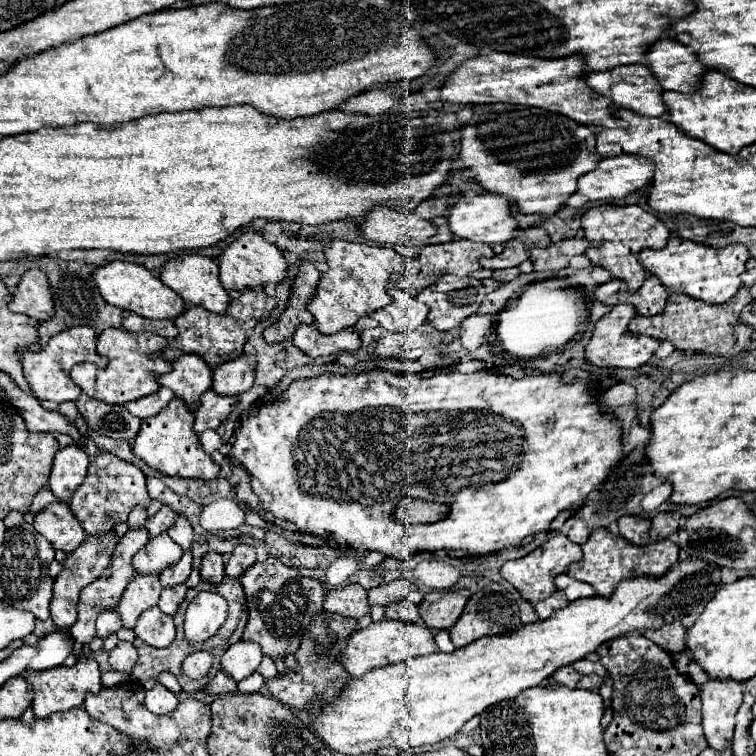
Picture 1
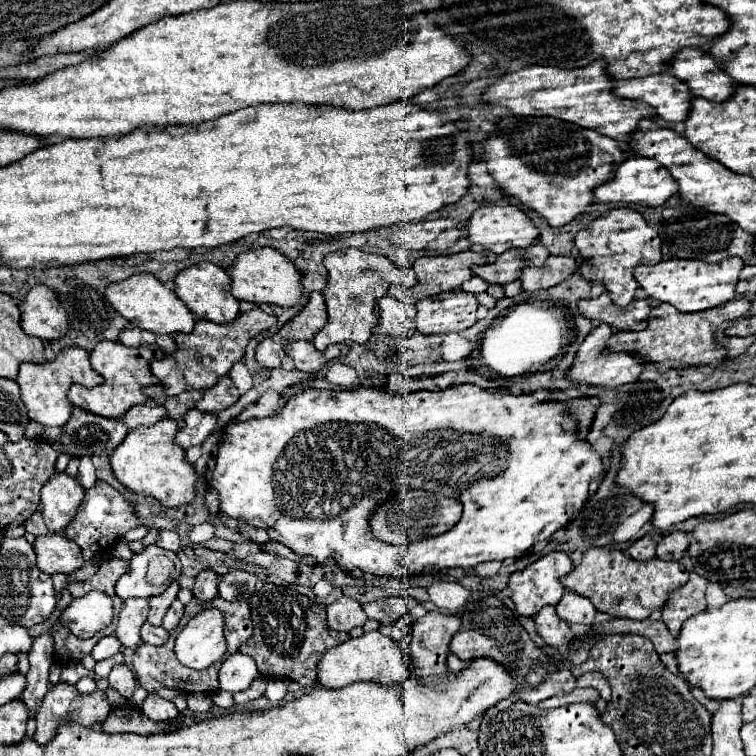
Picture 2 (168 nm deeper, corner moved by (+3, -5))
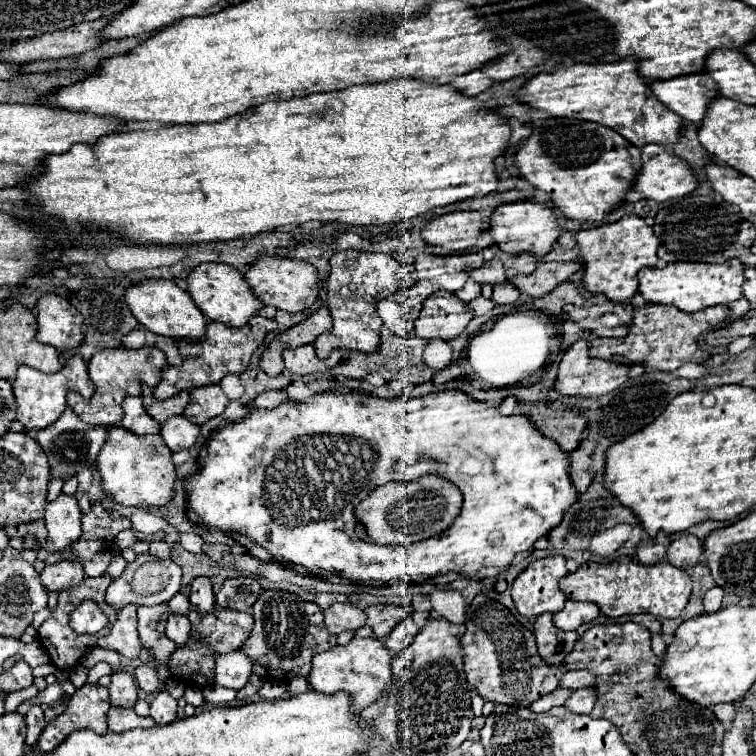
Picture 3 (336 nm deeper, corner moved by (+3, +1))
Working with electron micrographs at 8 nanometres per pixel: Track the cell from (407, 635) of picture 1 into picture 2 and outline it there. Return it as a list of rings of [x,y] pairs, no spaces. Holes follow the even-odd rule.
[[[374,630],[364,632],[358,638],[350,638],[344,644],[338,644],[336,648],[328,650],[320,658],[320,666],[316,672],[322,688],[336,690],[354,682],[378,682],[382,686],[396,686],[402,684],[404,678],[408,678],[410,666],[398,642],[394,642],[390,636],[384,636],[380,630]]]

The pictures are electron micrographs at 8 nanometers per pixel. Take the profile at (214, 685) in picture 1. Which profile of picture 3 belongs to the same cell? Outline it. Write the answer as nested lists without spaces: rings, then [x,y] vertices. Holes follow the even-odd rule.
[[[186,688],[184,698],[186,698],[188,704],[192,704],[192,706],[196,706],[196,708],[204,704],[204,696],[202,696],[202,690],[200,690],[200,688]]]

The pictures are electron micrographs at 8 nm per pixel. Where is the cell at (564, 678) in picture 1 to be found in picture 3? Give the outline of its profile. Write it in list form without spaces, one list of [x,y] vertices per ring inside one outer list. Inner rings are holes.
[[[478,594],[466,610],[466,634],[462,636],[464,650],[464,672],[470,688],[490,702],[528,706],[540,696],[550,694],[560,686],[566,674],[566,664],[548,666],[546,660],[536,652],[534,634],[524,628],[514,614],[496,600]]]

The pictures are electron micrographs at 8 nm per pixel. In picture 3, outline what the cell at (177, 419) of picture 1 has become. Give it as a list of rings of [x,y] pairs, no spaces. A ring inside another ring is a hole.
[[[112,426],[96,462],[102,474],[102,488],[124,506],[166,506],[174,498],[174,484],[178,478],[176,466],[172,462],[172,450],[168,450],[160,434],[138,436],[124,426]]]

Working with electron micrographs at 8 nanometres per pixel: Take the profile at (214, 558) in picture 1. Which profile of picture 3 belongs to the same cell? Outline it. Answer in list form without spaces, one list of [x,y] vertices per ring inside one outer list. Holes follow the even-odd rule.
[[[198,576],[190,584],[190,604],[200,610],[200,614],[206,614],[214,606],[214,592],[212,582],[206,576]]]

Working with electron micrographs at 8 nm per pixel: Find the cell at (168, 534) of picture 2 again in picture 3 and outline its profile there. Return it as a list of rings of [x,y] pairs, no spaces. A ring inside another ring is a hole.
[[[154,540],[154,542],[150,542],[150,552],[154,554],[154,556],[158,556],[158,558],[170,558],[170,546],[168,546],[168,542],[164,542],[164,540]]]

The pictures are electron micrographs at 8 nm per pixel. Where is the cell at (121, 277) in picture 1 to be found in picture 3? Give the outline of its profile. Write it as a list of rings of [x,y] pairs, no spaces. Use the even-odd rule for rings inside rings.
[[[146,278],[142,282],[132,284],[124,292],[124,298],[126,298],[130,312],[136,316],[136,320],[142,326],[146,326],[146,330],[150,330],[150,332],[156,332],[156,334],[168,336],[168,338],[192,338],[192,340],[198,340],[204,336],[204,330],[206,330],[204,314],[196,308],[190,294],[186,290],[178,288],[176,282],[172,282],[172,280]]]

